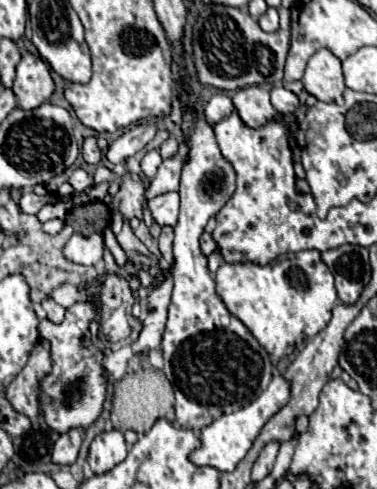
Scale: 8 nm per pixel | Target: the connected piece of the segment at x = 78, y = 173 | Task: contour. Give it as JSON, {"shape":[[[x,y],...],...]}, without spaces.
{"shape":[[[76,168],[74,172],[72,172],[72,176],[70,176],[70,184],[78,190],[78,192],[84,192],[86,188],[90,188],[92,186],[92,176],[86,172],[86,170],[82,170],[82,168]]]}

